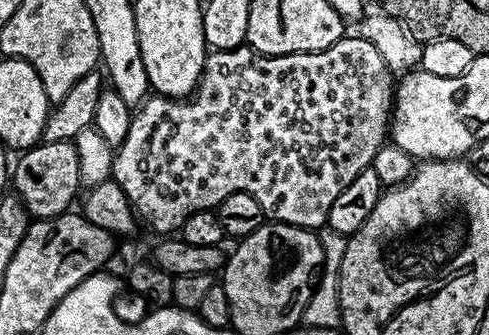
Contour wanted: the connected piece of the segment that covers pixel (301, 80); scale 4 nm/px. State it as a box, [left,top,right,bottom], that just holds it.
[112,35,395,235]

